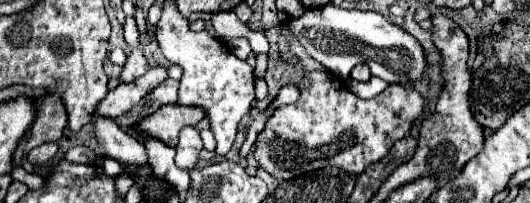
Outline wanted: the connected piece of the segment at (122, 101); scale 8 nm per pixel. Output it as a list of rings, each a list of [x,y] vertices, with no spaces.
[[[150,67],[142,77],[132,83],[120,83],[116,89],[108,91],[108,95],[98,103],[96,117],[118,117],[136,107],[148,91],[160,85],[166,79],[164,67]]]

